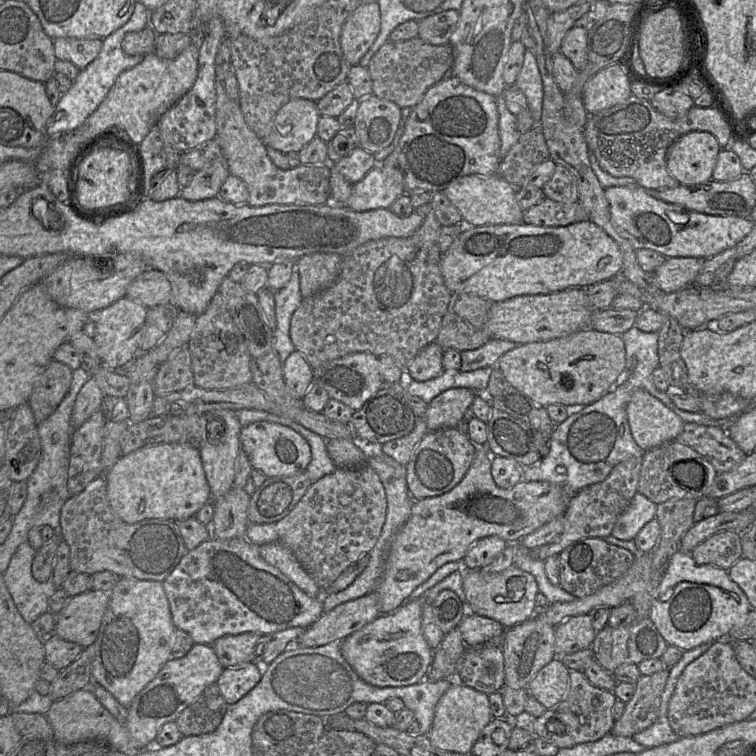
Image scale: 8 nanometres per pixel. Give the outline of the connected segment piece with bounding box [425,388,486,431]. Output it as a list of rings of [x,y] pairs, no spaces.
[[[450,388],[441,392],[428,405],[425,416],[428,430],[455,428],[478,394],[486,396],[486,391],[477,393],[468,388]]]

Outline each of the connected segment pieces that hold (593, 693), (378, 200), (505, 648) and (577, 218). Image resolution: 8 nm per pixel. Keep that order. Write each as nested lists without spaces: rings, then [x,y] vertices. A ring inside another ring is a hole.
[[[570,670],[567,695],[559,704],[535,719],[534,736],[547,740],[559,749],[597,741],[610,733],[615,723],[612,710],[616,699],[612,691],[591,684],[583,671]]]
[[[378,164],[361,181],[353,184],[351,196],[344,205],[356,212],[380,208],[388,209],[403,194],[405,194],[405,187],[399,173],[382,164]]]
[[[534,615],[525,622],[505,630],[500,646],[504,655],[505,686],[513,689],[526,688],[529,682],[555,656],[555,627]]]
[[[545,198],[523,214],[522,223],[542,227],[561,227],[586,221],[588,215],[580,203],[560,203]]]

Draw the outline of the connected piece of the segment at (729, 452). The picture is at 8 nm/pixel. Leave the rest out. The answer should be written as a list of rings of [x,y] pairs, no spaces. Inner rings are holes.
[[[686,422],[681,434],[676,441],[690,446],[707,461],[709,461],[717,473],[724,473],[735,469],[747,456],[731,439],[725,428],[705,426]]]

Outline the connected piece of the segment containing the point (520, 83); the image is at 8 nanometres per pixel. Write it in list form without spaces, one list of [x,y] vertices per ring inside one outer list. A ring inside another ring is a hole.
[[[529,48],[525,50],[523,65],[514,86],[525,95],[527,108],[530,110],[534,121],[541,123],[543,84],[536,56]]]

